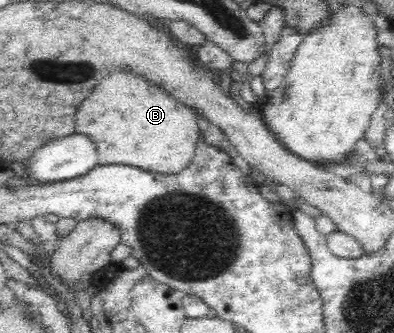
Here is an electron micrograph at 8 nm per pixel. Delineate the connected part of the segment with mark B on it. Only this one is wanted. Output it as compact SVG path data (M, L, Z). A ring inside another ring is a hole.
M117 69L107 73L107 77L93 87L93 91L79 105L74 123L75 134L85 135L95 145L98 164L126 164L147 172L175 174L187 168L193 160L195 145L201 137L198 119L195 111L156 83L147 81L140 73Z

